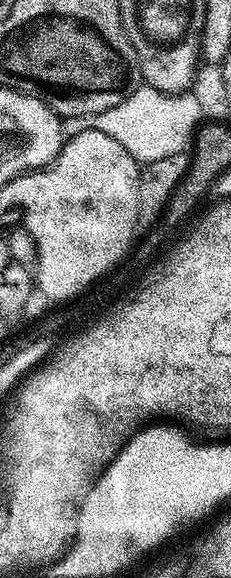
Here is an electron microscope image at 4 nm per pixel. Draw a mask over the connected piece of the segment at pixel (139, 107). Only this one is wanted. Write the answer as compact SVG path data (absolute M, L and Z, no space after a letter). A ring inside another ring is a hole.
M142 84L122 104L114 104L114 108L106 108L106 112L90 114L83 118L65 118L62 125L69 135L79 130L94 129L106 132L113 140L118 140L126 152L143 164L150 160L162 160L165 156L174 156L174 152L188 150L194 135L201 125L200 102L192 92L183 94L167 94L158 88Z

